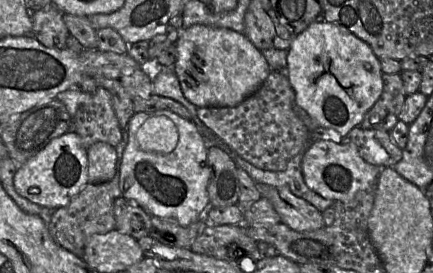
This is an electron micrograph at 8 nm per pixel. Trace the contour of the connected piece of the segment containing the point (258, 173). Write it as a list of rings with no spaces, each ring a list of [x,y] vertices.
[[[215,135],[213,139],[205,139],[205,145],[206,148],[207,146],[218,146],[225,151],[239,168],[249,174],[256,184],[261,183],[273,187],[287,188],[293,195],[304,199],[321,213],[334,204],[334,201],[321,197],[306,185],[302,175],[302,159],[305,150],[295,155],[289,161],[285,170],[267,171],[257,168],[244,160]]]

